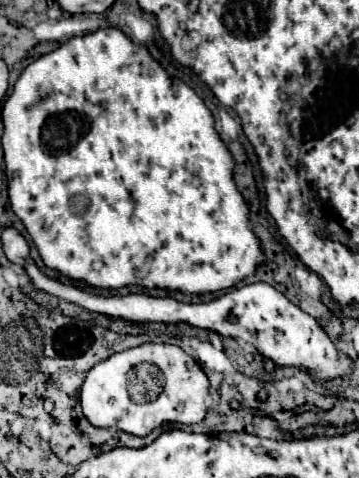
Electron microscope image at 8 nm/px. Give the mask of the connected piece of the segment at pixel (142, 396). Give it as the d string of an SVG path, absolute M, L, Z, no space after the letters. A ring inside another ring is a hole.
M145 343L97 363L81 387L81 407L93 427L147 437L163 423L201 423L207 413L207 393L209 379L193 357L175 345ZM157 391L161 391L159 397Z

